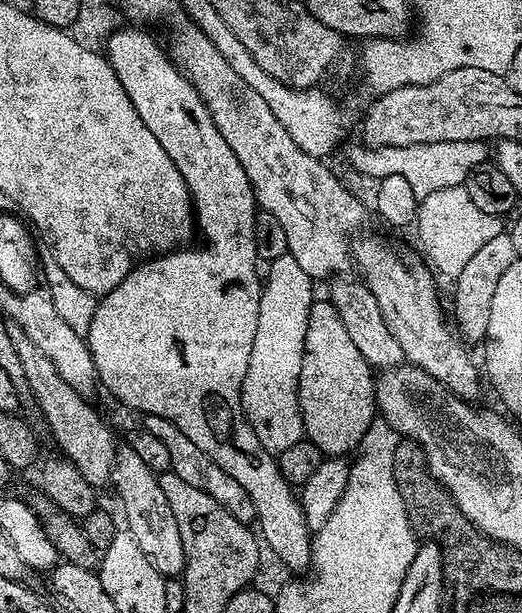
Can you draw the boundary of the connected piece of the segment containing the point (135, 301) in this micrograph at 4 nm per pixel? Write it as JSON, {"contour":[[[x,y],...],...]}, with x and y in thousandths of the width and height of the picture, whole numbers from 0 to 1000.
{"contour":[[[272,42],[228,44],[213,54],[211,64],[201,70],[199,90],[211,104],[213,114],[222,121],[222,127],[230,131],[230,140],[238,144],[238,153],[245,153],[253,173],[261,173],[261,186],[268,186],[268,199],[276,199],[276,206],[284,206],[284,212],[291,212],[299,232],[307,232],[307,238],[314,238],[314,251],[322,251],[322,258],[330,258],[337,277],[345,281],[360,303],[372,357],[383,374],[383,385],[387,378],[387,392],[395,400],[389,405],[351,401],[335,409],[305,414],[264,431],[245,447],[245,454],[238,454],[238,460],[230,460],[230,467],[222,467],[222,473],[215,473],[182,494],[172,535],[161,545],[163,556],[172,568],[176,587],[188,607],[190,628],[197,635],[205,633],[238,664],[251,666],[257,672],[272,672],[274,680],[305,679],[307,682],[322,682],[322,688],[337,688],[337,695],[345,695],[345,701],[352,701],[352,708],[360,708],[360,715],[368,715],[368,721],[375,721],[375,728],[383,728],[383,734],[391,734],[391,741],[398,741],[398,747],[406,747],[406,754],[414,754],[414,760],[421,760],[421,767],[429,767],[429,773],[444,773],[444,780],[452,780],[452,786],[460,786],[460,793],[467,793],[467,799],[487,827],[490,856],[494,855],[496,861],[492,861],[492,866],[498,874],[498,866],[502,866],[504,876],[500,874],[500,879],[506,887],[506,879],[510,879],[511,891],[552,925],[582,927],[586,930],[594,927],[598,865],[586,855],[586,840],[579,830],[577,814],[567,808],[565,798],[544,780],[544,773],[536,773],[527,739],[506,734],[506,728],[498,728],[498,715],[490,715],[490,708],[471,685],[471,677],[464,667],[464,625],[467,623],[467,610],[475,610],[475,584],[483,584],[483,551],[490,551],[490,524],[498,519],[498,480],[504,467],[504,458],[498,455],[498,437],[494,444],[498,426],[490,414],[490,382],[487,380],[487,349],[490,344],[487,312],[475,297],[475,284],[467,284],[467,271],[460,271],[460,264],[452,259],[452,251],[444,251],[437,232],[429,232],[429,225],[421,225],[421,212],[414,212],[414,206],[406,199],[406,186],[398,186],[398,173],[391,173],[383,153],[368,140],[364,129],[328,98],[324,83],[312,73],[308,78],[303,73],[301,62],[287,52],[293,51]]]}

